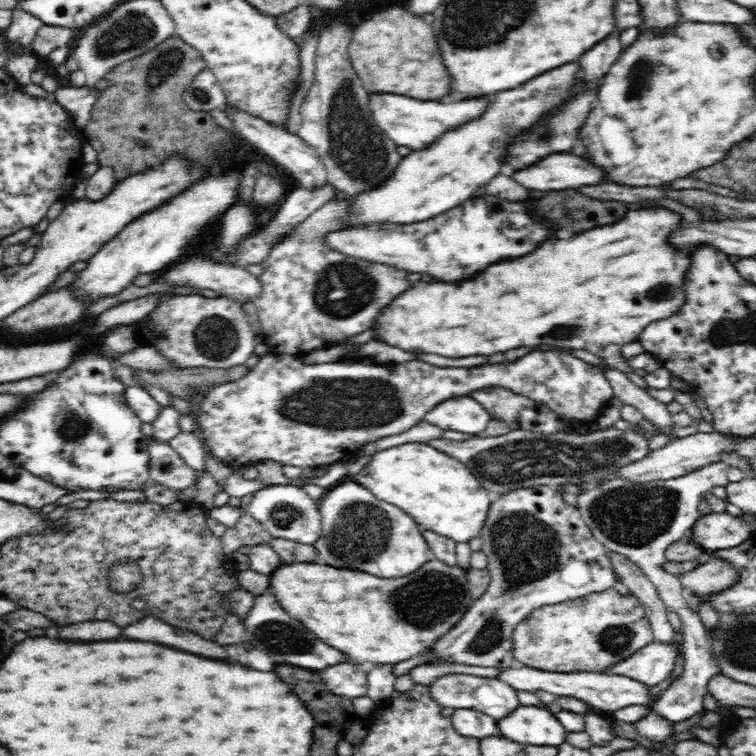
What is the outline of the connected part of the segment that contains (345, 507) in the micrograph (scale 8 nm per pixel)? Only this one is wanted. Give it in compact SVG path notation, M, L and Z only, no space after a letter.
M351 479L330 488L318 503L321 514L321 535L313 544L318 552L314 564L330 564L334 568L360 570L372 576L394 579L409 577L432 559L428 544L424 542L422 534L416 530L416 522L410 516L406 516L398 508L392 508L386 502L380 502L378 498L374 498L370 490Z

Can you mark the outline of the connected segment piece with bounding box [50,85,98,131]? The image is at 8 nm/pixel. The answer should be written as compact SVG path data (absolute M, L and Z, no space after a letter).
M93 86L84 87L58 87L53 91L50 99L56 105L60 105L66 111L75 115L75 124L78 129L86 126L90 120L93 102L97 97L98 90Z

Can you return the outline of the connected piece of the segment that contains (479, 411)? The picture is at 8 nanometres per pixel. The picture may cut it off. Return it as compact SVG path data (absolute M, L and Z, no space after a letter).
M468 395L457 396L437 404L424 418L429 424L446 431L479 436L491 420L486 409Z

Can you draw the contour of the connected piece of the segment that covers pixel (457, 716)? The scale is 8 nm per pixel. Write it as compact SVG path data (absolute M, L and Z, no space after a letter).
M456 709L450 719L453 729L460 736L480 740L500 735L497 720L476 709Z

